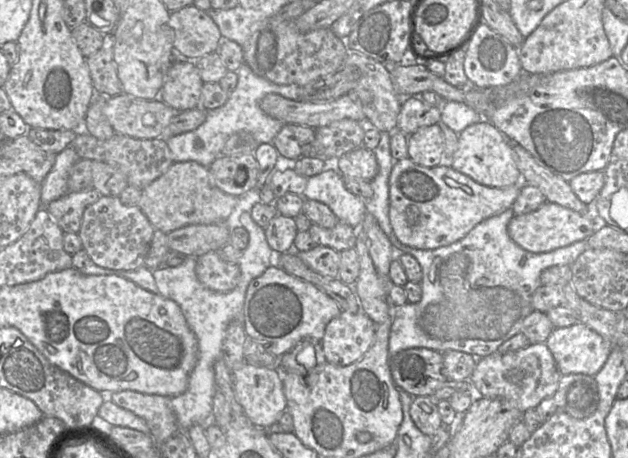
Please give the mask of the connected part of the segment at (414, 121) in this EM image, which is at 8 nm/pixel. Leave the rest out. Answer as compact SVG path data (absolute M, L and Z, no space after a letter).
M409 98L404 101L398 119L398 130L409 136L422 127L439 124L441 108L425 101Z

